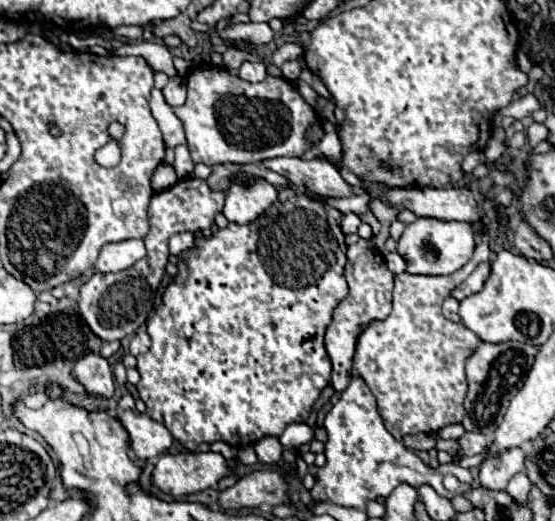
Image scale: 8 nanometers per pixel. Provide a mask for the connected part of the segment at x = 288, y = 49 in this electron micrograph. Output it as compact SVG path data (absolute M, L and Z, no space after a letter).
M286 42L286 44L282 44L276 52L274 52L274 58L272 58L272 64L274 66L278 66L278 68L282 68L282 64L284 62L288 62L288 60L298 60L298 58L302 58L302 46L298 46L298 44L290 44L290 42Z

